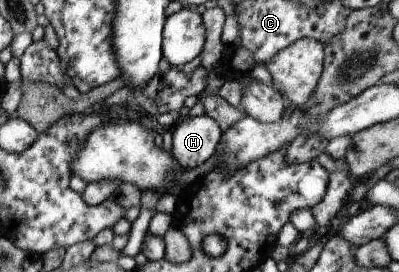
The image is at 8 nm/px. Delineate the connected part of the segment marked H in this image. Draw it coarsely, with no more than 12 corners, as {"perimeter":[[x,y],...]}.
{"perimeter":[[205,114],[172,127],[170,151],[185,168],[205,163],[221,139]]}

